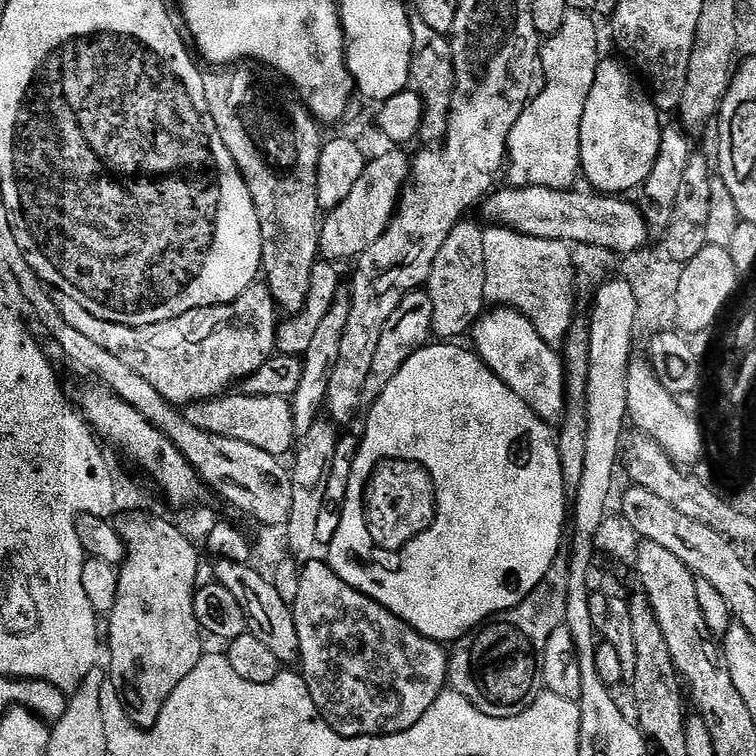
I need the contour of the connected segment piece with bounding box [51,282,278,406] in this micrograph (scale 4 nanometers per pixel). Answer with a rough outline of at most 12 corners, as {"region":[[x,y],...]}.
{"region":[[268,285],[145,328],[51,295],[70,326],[175,406],[277,351]]}

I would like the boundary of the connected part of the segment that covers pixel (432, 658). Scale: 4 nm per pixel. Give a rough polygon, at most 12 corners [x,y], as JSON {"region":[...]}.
{"region":[[323,559],[290,606],[298,668],[340,736],[414,727],[445,645]]}

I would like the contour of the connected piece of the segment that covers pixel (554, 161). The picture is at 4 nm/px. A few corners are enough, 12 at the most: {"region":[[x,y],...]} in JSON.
{"region":[[597,21],[543,41],[544,89],[508,139],[511,187],[571,189]]}

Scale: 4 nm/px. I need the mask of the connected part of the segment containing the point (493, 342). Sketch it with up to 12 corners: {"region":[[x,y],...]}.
{"region":[[496,306],[476,355],[538,414],[563,421],[564,361],[531,320]]}

